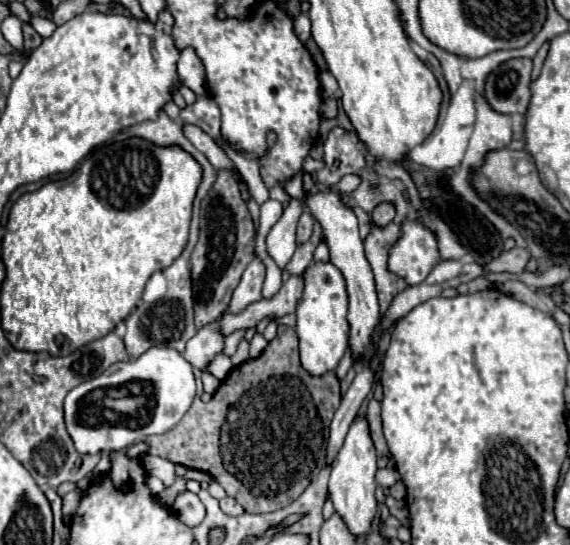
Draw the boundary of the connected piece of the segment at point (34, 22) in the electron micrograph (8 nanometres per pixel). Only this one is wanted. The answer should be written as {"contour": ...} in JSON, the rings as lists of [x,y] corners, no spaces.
{"contour":[[[32,16],[30,23],[42,38],[49,37],[56,29],[53,20],[45,17]]]}

